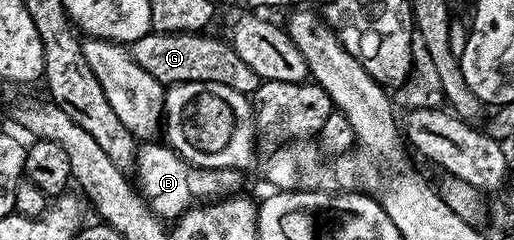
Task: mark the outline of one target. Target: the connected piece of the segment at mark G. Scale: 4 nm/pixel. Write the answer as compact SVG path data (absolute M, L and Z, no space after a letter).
M154 30L137 38L131 45L131 57L157 82L165 86L181 82L221 82L221 86L233 86L233 90L252 94L258 90L260 79L248 63L231 48L226 39L214 40L203 32L156 32Z

